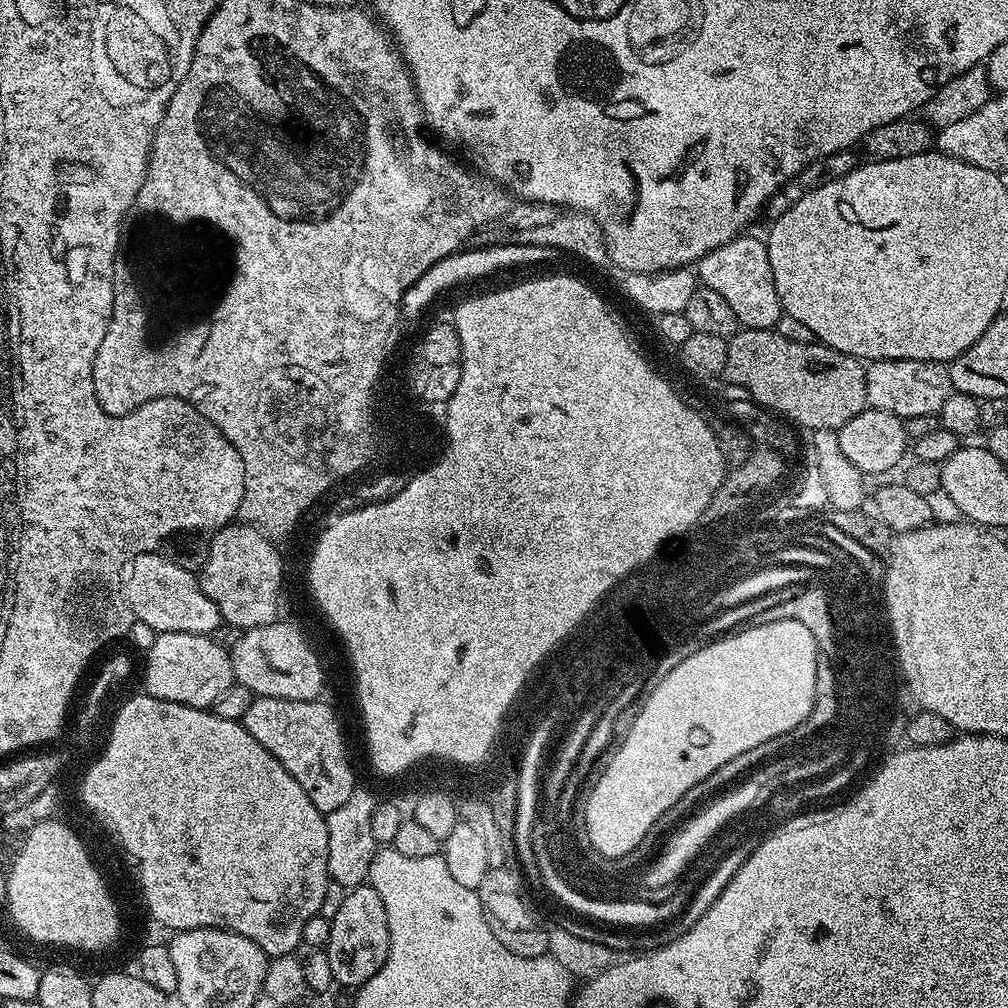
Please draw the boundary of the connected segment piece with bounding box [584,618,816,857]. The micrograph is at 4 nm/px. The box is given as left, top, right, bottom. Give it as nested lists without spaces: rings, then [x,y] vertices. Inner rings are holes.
[[[789,618],[766,622],[765,625],[752,628],[741,627],[731,634],[725,634],[705,643],[696,653],[692,653],[684,661],[678,662],[678,666],[674,666],[670,670],[670,674],[666,674],[666,678],[662,678],[643,697],[644,705],[641,706],[640,713],[638,710],[627,725],[629,728],[628,733],[624,736],[624,741],[617,746],[616,752],[611,753],[605,773],[591,785],[592,792],[590,788],[587,793],[584,804],[584,825],[588,831],[588,840],[594,846],[594,850],[598,850],[598,854],[610,857],[630,854],[630,850],[634,850],[634,846],[638,846],[638,842],[642,842],[642,838],[650,835],[658,818],[662,818],[662,814],[666,814],[666,810],[670,810],[670,806],[674,806],[674,802],[678,802],[678,798],[682,798],[682,794],[686,794],[686,790],[690,790],[690,786],[698,786],[698,782],[702,782],[702,778],[710,778],[710,774],[714,774],[714,770],[718,770],[718,766],[726,766],[726,762],[730,762],[730,758],[738,758],[738,754],[746,754],[746,750],[754,750],[754,746],[762,746],[762,742],[780,740],[787,732],[794,731],[804,719],[807,717],[809,719],[813,715],[815,676],[816,671],[812,669],[810,630],[806,626],[802,626],[801,622]]]

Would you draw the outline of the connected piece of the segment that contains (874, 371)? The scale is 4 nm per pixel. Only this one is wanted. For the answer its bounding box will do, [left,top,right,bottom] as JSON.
[865,360,953,420]

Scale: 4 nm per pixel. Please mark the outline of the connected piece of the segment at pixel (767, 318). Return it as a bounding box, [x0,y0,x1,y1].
[694,234,782,329]

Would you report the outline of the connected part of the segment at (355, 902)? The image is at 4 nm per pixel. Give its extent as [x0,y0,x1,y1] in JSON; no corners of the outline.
[326,882,390,990]

